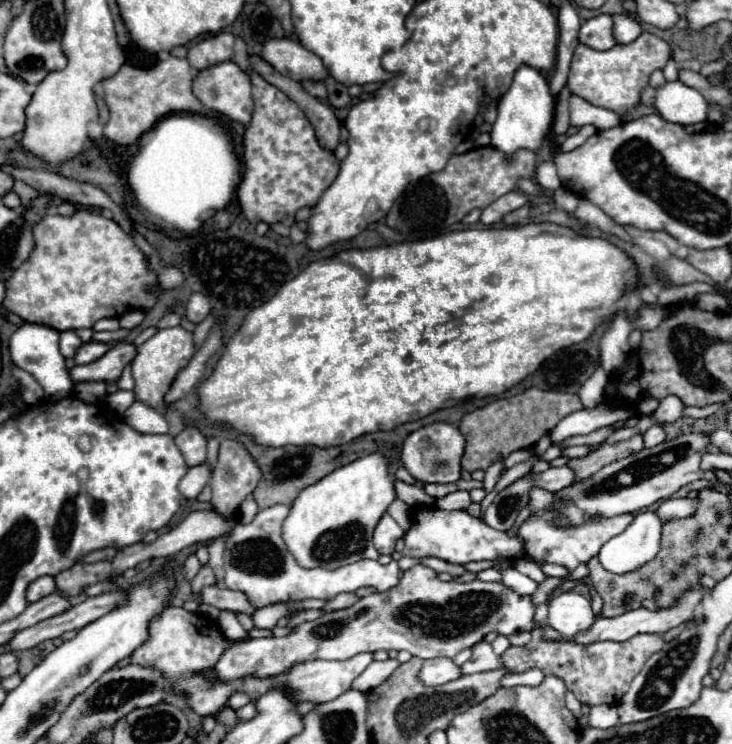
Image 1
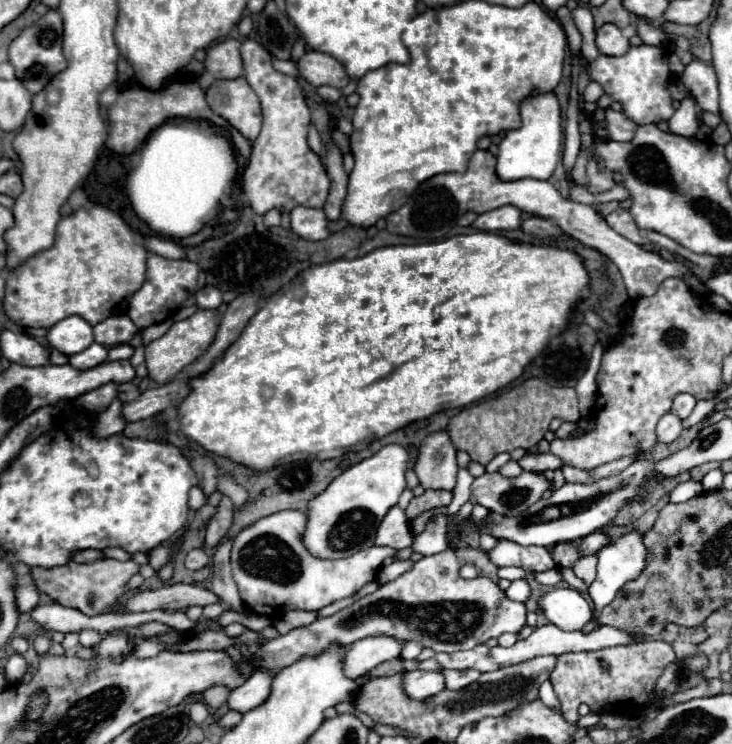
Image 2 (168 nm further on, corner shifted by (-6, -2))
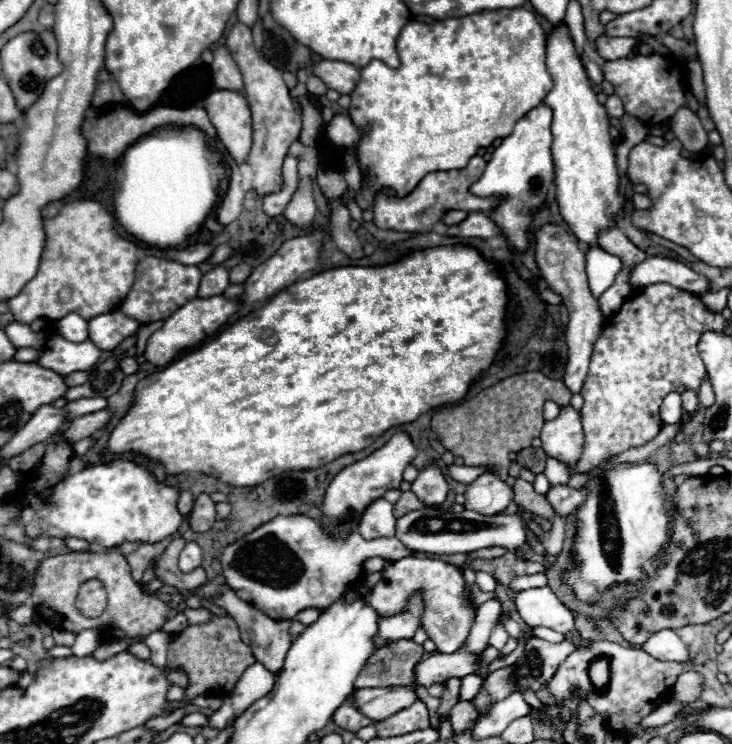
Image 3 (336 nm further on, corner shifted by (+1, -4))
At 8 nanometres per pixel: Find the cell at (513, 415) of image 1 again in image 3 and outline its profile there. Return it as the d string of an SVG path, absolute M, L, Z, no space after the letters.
M540 372L516 374L494 384L492 388L478 392L474 398L464 400L462 404L438 410L432 416L432 432L446 450L450 450L454 456L462 456L466 466L490 464L496 466L498 476L506 478L510 466L508 454L528 448L530 442L540 436L540 430L544 426L544 402L554 400L564 408L570 404L570 396L572 392L562 380L546 378Z

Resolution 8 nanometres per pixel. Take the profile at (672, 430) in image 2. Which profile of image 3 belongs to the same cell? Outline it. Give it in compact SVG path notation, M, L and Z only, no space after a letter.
M672 392L664 398L662 402L662 408L660 408L660 418L662 418L662 424L678 424L680 418L682 418L682 402L680 402L680 394Z

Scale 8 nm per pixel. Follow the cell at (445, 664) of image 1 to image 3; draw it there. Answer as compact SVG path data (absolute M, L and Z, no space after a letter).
M412 686L364 688L356 690L354 696L358 696L358 708L372 720L384 720L398 710L410 708L418 700L418 694Z

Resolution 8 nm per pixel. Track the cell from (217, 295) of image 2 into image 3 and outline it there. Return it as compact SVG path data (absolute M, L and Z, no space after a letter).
M214 266L210 272L202 276L200 288L198 288L198 298L212 298L220 296L228 286L228 270L222 266Z

